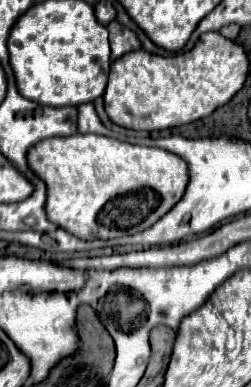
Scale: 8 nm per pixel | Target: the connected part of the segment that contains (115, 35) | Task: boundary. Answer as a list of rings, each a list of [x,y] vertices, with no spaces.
[[[116,20],[108,24],[108,32],[110,32],[110,48],[112,48],[112,56],[110,58],[112,60],[116,60],[116,58],[120,58],[120,56],[124,56],[124,54],[128,54],[132,50],[140,50],[142,48],[138,36],[130,28],[122,26]]]

